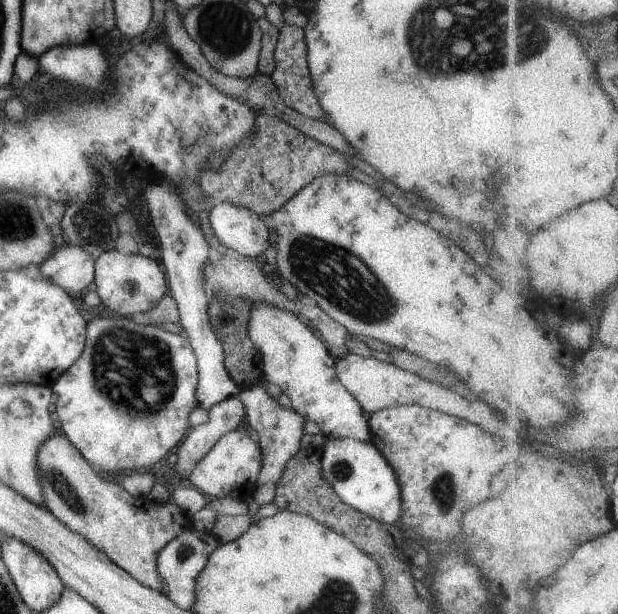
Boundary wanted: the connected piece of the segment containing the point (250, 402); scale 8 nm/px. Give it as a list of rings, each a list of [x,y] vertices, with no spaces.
[[[264,386],[242,389],[237,396],[240,398],[242,406],[244,406],[246,422],[258,434],[257,446],[260,450],[260,472],[258,472],[255,489],[251,496],[258,505],[268,504],[274,499],[276,482],[282,476],[284,464],[299,451],[300,439],[305,434],[303,431],[305,420],[300,414],[296,414],[293,409],[279,406],[266,394]]]

